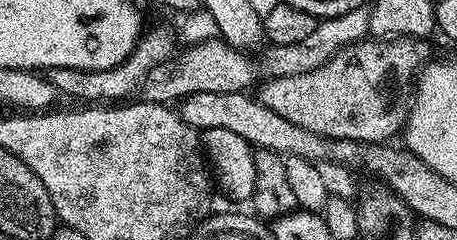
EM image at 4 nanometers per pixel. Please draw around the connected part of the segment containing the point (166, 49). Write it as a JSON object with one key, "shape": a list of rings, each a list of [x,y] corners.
{"shape":[[[153,28],[150,32],[148,29],[137,41],[132,54],[119,66],[109,68],[105,72],[76,72],[74,68],[51,68],[48,69],[47,78],[62,97],[70,96],[73,100],[81,100],[77,102],[121,102],[132,97],[129,95],[133,91],[136,93],[152,71],[164,65],[174,55],[172,52],[173,36],[167,29]]]}

